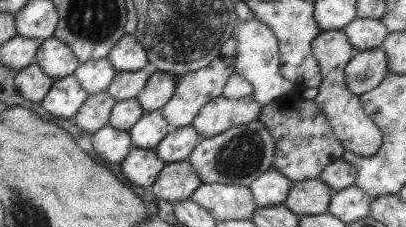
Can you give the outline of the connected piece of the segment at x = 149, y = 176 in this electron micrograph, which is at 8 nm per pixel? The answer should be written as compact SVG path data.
M131 146L126 157L119 163L124 177L138 187L152 185L164 167L164 162L156 157L153 150Z

